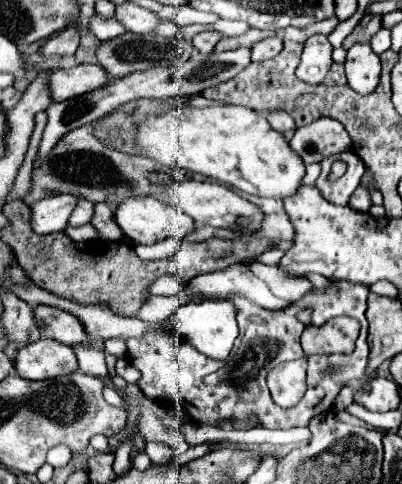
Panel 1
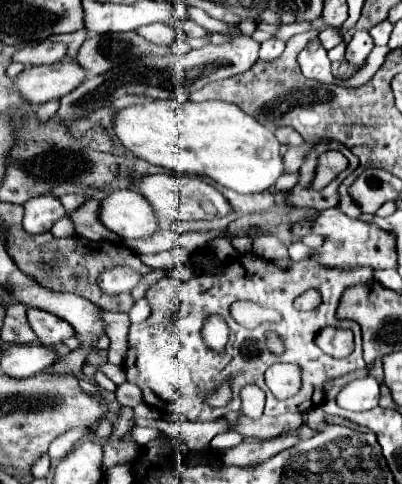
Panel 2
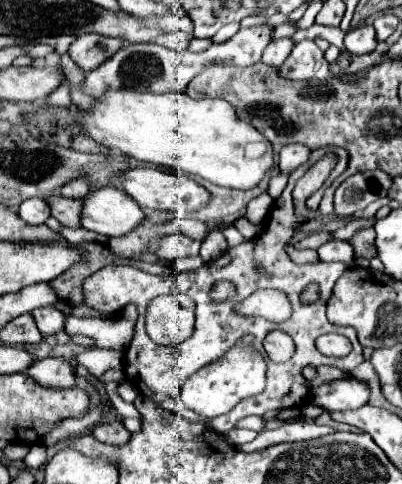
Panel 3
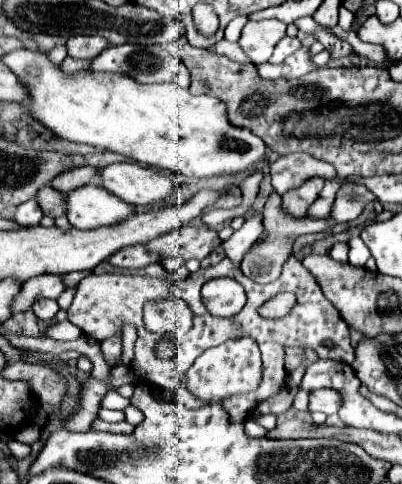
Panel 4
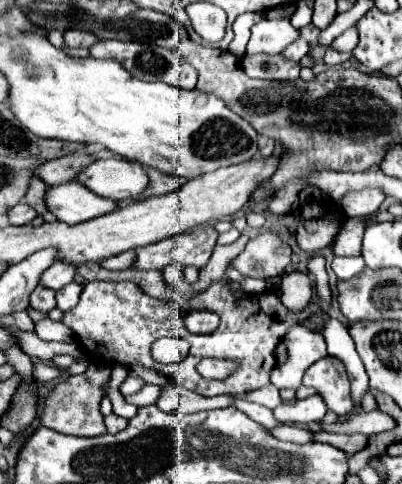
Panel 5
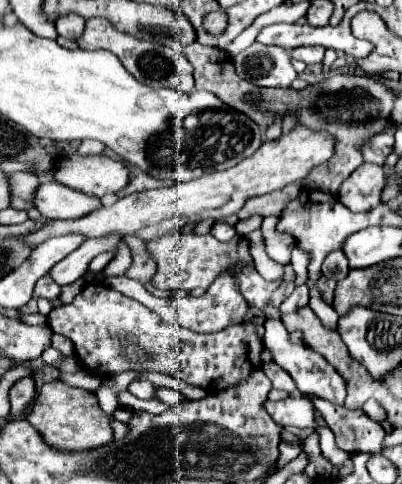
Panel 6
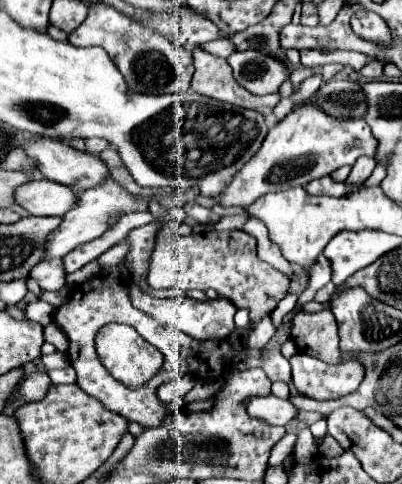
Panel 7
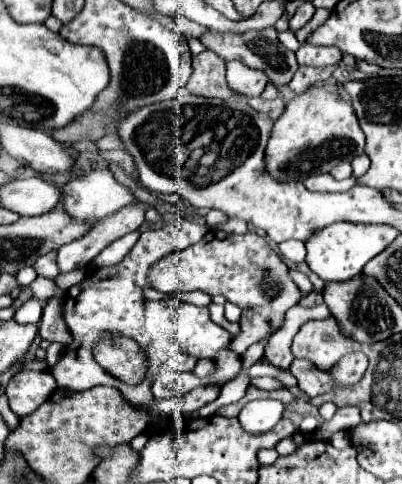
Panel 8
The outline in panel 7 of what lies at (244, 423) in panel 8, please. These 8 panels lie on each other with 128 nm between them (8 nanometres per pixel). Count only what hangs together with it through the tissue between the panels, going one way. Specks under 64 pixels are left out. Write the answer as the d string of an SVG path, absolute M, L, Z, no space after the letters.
M274 394L252 398L246 410L252 418L258 418L272 426L284 426L296 416L296 408L290 404L290 400L282 400Z

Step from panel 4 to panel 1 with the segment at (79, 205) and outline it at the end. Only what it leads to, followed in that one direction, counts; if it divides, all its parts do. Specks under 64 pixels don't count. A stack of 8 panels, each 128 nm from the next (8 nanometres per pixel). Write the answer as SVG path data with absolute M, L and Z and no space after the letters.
M152 196L126 198L114 210L114 220L120 226L120 230L124 232L124 236L130 240L136 240L138 244L156 244L170 236L182 240L186 234L190 234L194 230L194 222L190 216L184 216L184 212L176 212L176 208L168 208L168 204L164 204Z

